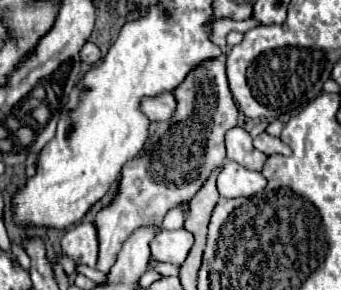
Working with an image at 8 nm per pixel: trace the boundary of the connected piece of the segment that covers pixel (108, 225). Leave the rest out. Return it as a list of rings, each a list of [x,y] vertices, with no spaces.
[[[220,18],[210,20],[210,40],[220,48],[220,56],[200,62],[186,78],[172,90],[176,98],[176,112],[164,122],[150,122],[150,140],[142,152],[122,166],[118,192],[108,206],[96,216],[100,254],[98,270],[108,272],[116,262],[122,244],[140,226],[160,226],[168,210],[182,202],[190,202],[194,194],[204,186],[210,174],[226,162],[224,134],[238,122],[238,108],[232,100],[224,68],[226,34],[230,30],[248,32],[256,24],[236,24],[236,20]]]

